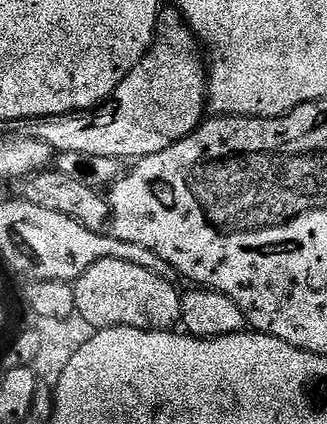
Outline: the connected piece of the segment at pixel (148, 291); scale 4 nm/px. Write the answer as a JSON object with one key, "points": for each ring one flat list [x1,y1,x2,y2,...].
{"points":[[100,259,87,267,75,280,76,315,84,318,92,329,105,327,137,327,143,331,167,331,180,323,181,292,176,292,177,284,171,279,163,279,150,269,142,269,142,265,134,265,130,261,117,259]]}

